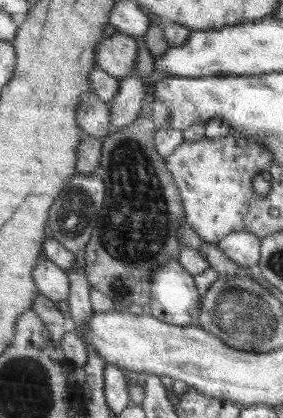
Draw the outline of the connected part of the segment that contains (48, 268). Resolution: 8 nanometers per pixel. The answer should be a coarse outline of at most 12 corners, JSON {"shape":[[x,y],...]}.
{"shape":[[55,261],[34,270],[39,294],[55,303],[70,298],[70,277]]}

